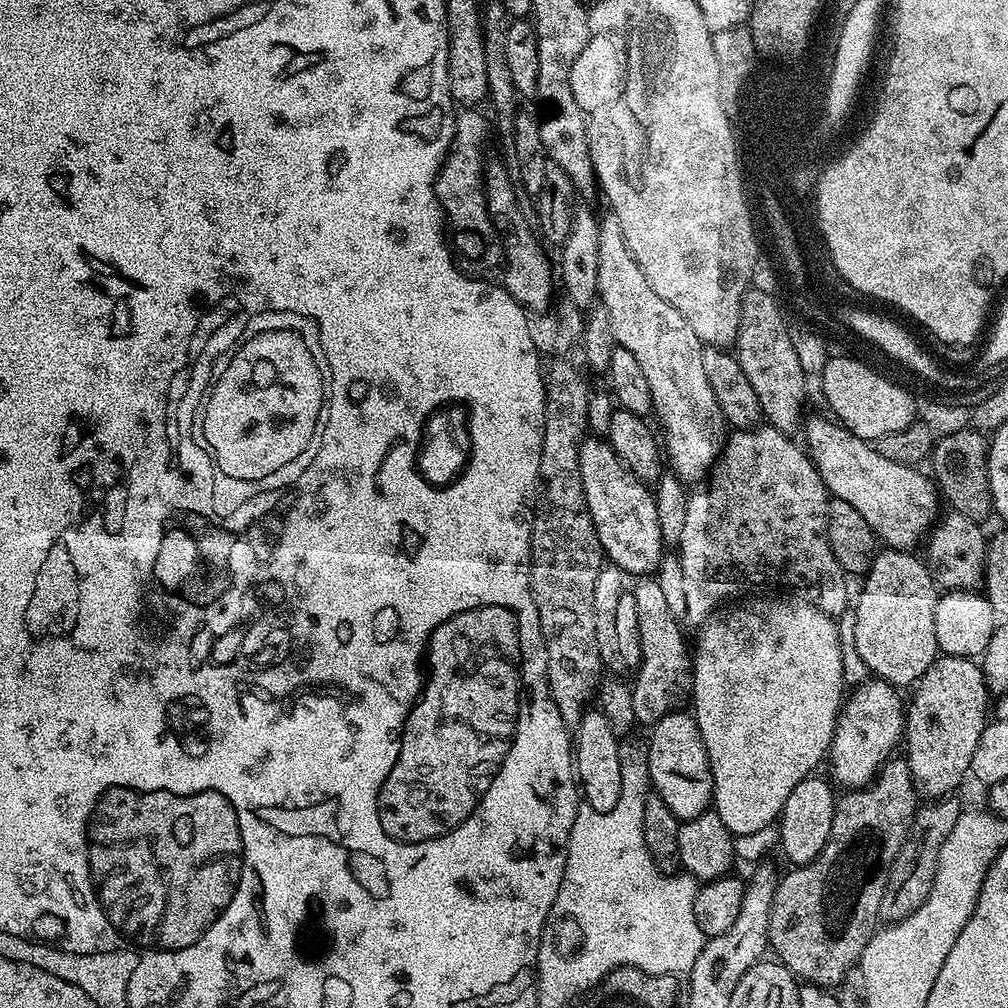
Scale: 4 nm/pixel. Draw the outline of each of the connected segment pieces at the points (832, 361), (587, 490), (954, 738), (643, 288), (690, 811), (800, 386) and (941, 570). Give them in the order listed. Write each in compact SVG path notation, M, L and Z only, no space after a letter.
M833 354L818 373L820 388L824 391L827 411L855 436L875 442L894 430L906 430L917 419L918 404L900 384L887 380L880 372L875 372L868 364L855 360L852 356Z
M593 434L585 435L580 443L578 466L586 506L605 557L631 576L651 577L659 568L661 555L666 548L659 530L653 489L620 461L607 439Z
M940 654L922 674L914 691L912 701L906 704L904 726L908 769L921 797L944 798L955 793L952 791L971 773L974 750L990 716L984 669L971 656Z
M605 214L599 217L599 221L599 303L606 314L610 314L610 330L614 330L617 345L630 350L644 372L652 395L652 411L655 419L660 419L664 426L662 448L667 463L668 460L672 463L669 464L671 471L685 485L695 485L705 479L726 439L726 421L702 367L705 345L700 343L698 334L690 330L690 322L686 322L686 318L682 318L666 298L658 298L658 294L650 290L646 274L642 274L626 246L618 218Z
M681 710L666 714L666 718L651 725L652 737L646 740L651 787L681 822L698 818L698 814L709 811L712 804L710 758L706 754L695 715L688 713L687 716L686 713Z
M755 287L744 293L734 355L742 366L742 374L750 378L754 394L758 394L763 419L782 433L795 433L795 428L797 431L801 427L802 417L805 415L806 373L798 360L798 353L794 350L790 335L787 334L787 326L782 322L781 311L778 310L773 293L763 292Z
M948 510L937 519L926 536L928 556L926 563L933 581L941 589L957 592L975 592L984 582L984 559L988 557L988 540L979 523L966 514Z

